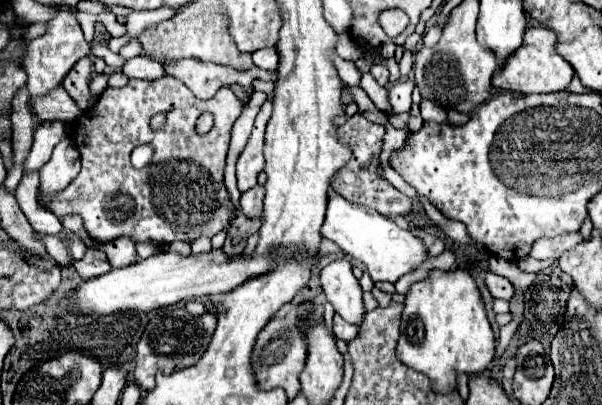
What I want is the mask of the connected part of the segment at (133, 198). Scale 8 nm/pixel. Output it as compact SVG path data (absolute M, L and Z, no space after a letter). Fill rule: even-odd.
M163 76L153 82L131 78L123 88L107 88L99 96L97 104L71 124L69 136L81 152L83 166L79 176L55 196L49 210L57 216L79 214L83 218L87 234L99 244L107 244L123 236L133 240L135 244L169 244L175 240L193 244L201 236L213 238L227 228L227 222L235 218L235 206L223 182L223 168L231 140L231 128L241 116L243 106L245 104L229 88L221 88L213 98L201 100L181 80L173 76ZM157 112L167 112L167 124L159 132L151 130L149 126L151 116ZM203 112L211 112L215 124L207 134L197 134L195 122ZM139 144L151 144L155 150L151 164L141 170L133 168L129 160L131 150Z

